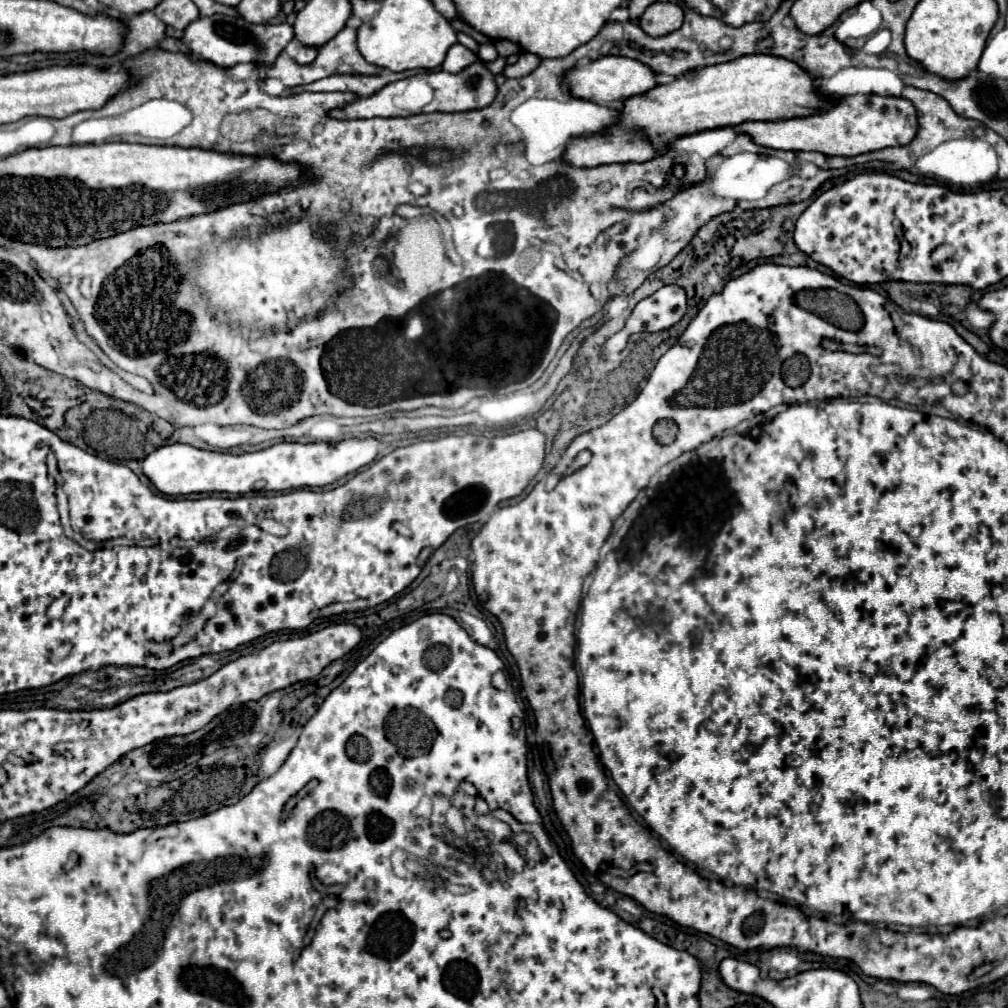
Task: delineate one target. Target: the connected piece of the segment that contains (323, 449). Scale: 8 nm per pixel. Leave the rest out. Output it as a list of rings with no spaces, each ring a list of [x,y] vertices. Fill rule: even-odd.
[[[342,440],[338,444],[314,442],[314,444],[274,444],[266,450],[250,454],[220,454],[198,450],[188,444],[172,444],[154,450],[144,458],[142,472],[144,476],[168,496],[194,494],[194,492],[230,492],[230,494],[248,494],[248,492],[282,492],[292,488],[316,488],[332,484],[344,478],[350,472],[358,472],[368,466],[378,456],[378,440]]]

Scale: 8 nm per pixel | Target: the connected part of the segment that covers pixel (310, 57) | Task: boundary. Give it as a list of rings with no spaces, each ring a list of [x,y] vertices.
[[[302,46],[300,52],[298,52],[298,56],[296,56],[296,62],[302,64],[302,66],[306,66],[306,64],[312,64],[312,62],[316,60],[316,56],[318,56],[318,50],[316,50],[316,48],[306,48],[306,46]]]

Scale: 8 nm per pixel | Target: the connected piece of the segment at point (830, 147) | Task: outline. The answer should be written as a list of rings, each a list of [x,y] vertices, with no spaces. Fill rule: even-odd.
[[[870,94],[870,96],[842,98],[840,102],[818,114],[802,118],[784,118],[774,122],[744,122],[736,128],[752,136],[756,144],[766,148],[792,150],[792,152],[806,150],[806,152],[822,152],[826,156],[854,158],[888,146],[908,146],[918,134],[918,116],[910,100]]]

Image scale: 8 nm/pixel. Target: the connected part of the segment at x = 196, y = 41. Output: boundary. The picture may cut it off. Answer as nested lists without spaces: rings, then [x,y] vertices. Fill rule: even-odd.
[[[214,14],[208,18],[198,18],[184,30],[182,42],[192,50],[192,54],[220,66],[220,68],[232,68],[236,64],[248,62],[254,66],[272,66],[276,58],[282,54],[286,44],[294,38],[292,26],[290,24],[250,24],[240,16],[224,16],[224,14]]]

